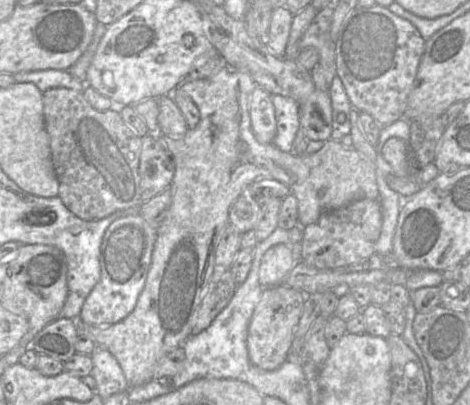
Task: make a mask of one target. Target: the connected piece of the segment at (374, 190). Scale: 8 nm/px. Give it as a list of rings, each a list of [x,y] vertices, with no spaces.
[[[227,65],[212,75],[208,79],[200,79],[196,81],[184,81],[179,85],[179,89],[183,91],[190,99],[195,103],[200,112],[200,121],[198,125],[193,129],[188,129],[182,137],[170,137],[161,133],[156,133],[158,140],[162,143],[167,152],[170,151],[170,155],[175,165],[175,175],[173,181],[168,189],[171,192],[172,204],[165,217],[165,219],[157,227],[157,238],[152,251],[151,263],[147,273],[147,278],[143,290],[141,291],[135,308],[133,311],[125,317],[123,320],[106,326],[94,326],[94,325],[82,325],[78,322],[79,330],[89,334],[90,338],[96,343],[96,346],[102,346],[106,348],[118,361],[129,387],[139,386],[146,382],[153,380],[154,369],[162,359],[172,349],[182,346],[182,344],[191,335],[191,329],[196,312],[200,306],[202,296],[207,288],[207,285],[211,279],[211,276],[216,268],[215,265],[215,253],[217,250],[218,241],[229,224],[229,210],[233,202],[240,195],[242,190],[251,185],[257,179],[272,178],[280,181],[290,188],[292,193],[298,201],[298,214],[299,223],[306,226],[312,224],[318,220],[320,215],[326,210],[334,210],[342,208],[349,203],[368,198],[379,199],[379,189],[376,180],[375,164],[364,158],[354,147],[344,147],[340,141],[329,139],[323,145],[323,147],[313,154],[295,155],[290,152],[284,152],[277,148],[273,143],[261,144],[259,143],[251,129],[251,119],[249,113],[249,101],[251,94],[257,84],[246,73],[238,71],[236,68]]]

